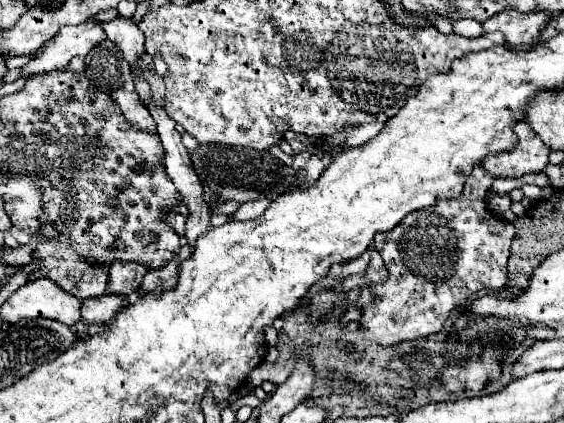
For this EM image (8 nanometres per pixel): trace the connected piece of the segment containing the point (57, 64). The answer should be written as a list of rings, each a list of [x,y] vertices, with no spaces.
[[[91,19],[75,27],[61,27],[59,33],[49,39],[49,45],[23,67],[23,75],[63,69],[73,57],[85,57],[103,41],[107,41],[107,35],[101,21]]]

